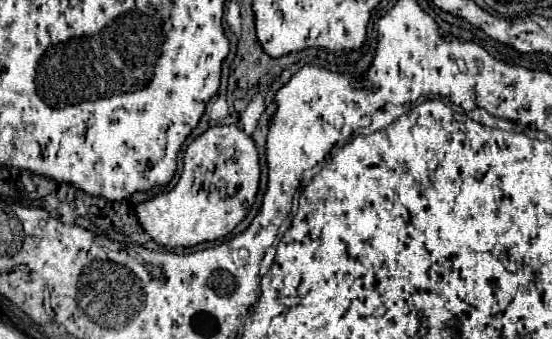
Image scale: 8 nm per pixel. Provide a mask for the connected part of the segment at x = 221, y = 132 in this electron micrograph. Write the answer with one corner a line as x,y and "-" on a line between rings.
234,124
212,126
202,136
198,136
184,152
184,170
178,184
160,196
136,206
140,226
158,242
160,246
196,246
200,242
212,242
228,236
234,226
238,226
250,212
260,184
260,156
254,140

